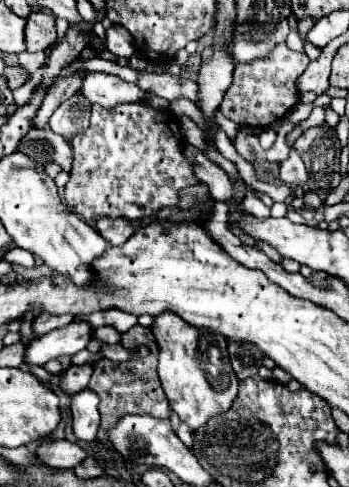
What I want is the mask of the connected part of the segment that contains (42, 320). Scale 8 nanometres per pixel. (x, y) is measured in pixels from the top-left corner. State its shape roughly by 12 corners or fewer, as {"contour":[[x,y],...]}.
{"contour":[[41,312],[33,330],[43,336],[55,328],[67,326],[75,316],[51,316]]}

